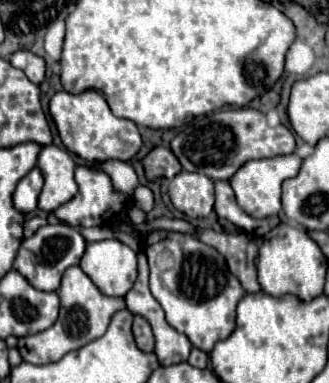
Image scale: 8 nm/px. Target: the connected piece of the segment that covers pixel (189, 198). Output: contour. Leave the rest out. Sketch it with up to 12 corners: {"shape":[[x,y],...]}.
{"shape":[[181,170],[169,198],[189,218],[213,212],[213,180]]}

